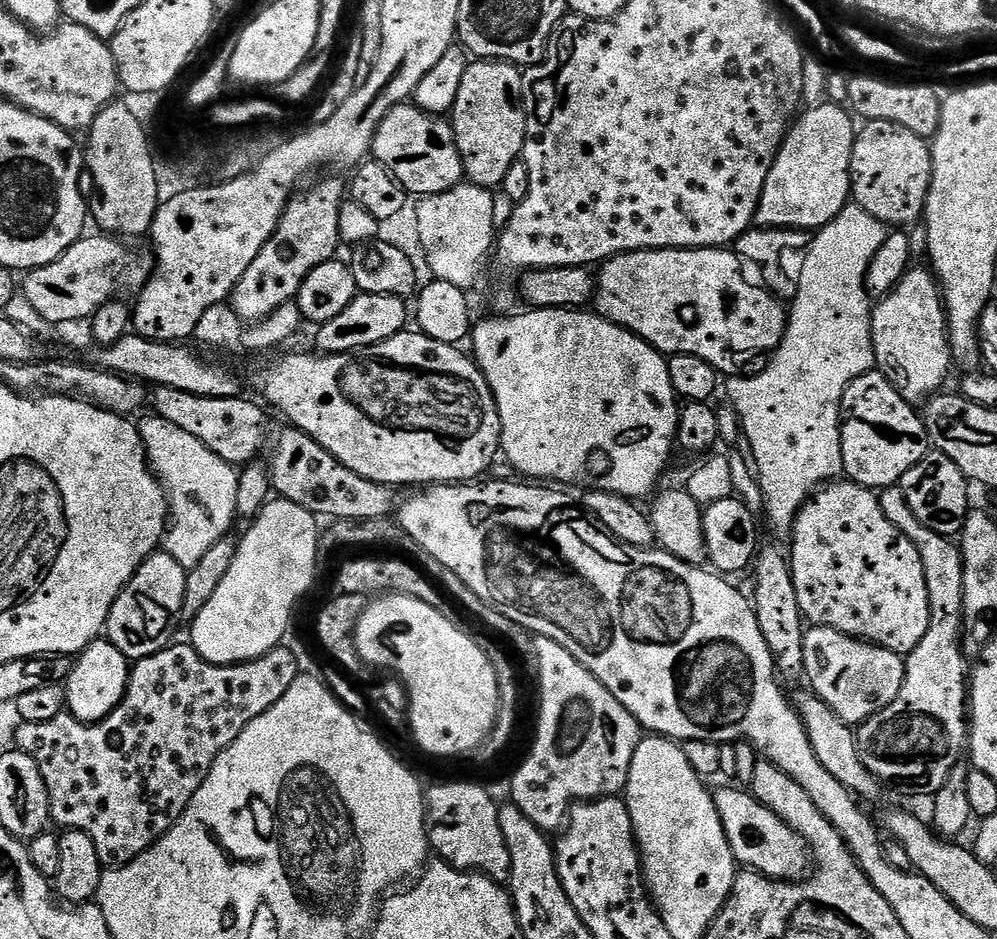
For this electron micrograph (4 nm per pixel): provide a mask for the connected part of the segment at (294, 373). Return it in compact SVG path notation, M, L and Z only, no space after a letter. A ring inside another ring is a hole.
M405 330L399 332L394 338L378 342L369 348L359 348L356 352L347 352L346 354L334 354L325 356L323 354L311 354L300 352L297 356L284 356L281 360L273 362L269 368L264 368L256 376L256 388L288 419L287 423L293 428L300 429L318 446L322 446L342 466L354 470L362 478L370 482L378 482L389 486L396 484L420 484L416 486L439 486L441 484L462 484L465 482L476 482L481 479L480 476L492 463L496 456L501 455L500 447L500 419L496 409L496 399L486 382L486 378L480 372L480 367L476 365L475 359L467 351L461 350L455 344L438 342L430 338L425 332L419 330Z

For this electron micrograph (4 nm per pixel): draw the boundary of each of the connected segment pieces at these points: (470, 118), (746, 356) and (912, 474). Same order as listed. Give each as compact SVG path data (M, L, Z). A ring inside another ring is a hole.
M502 60L469 63L466 78L462 78L462 87L458 90L458 98L450 113L450 123L454 130L454 138L458 142L458 154L467 183L489 190L499 189L506 178L506 170L510 170L510 166L514 166L514 162L521 159L528 125L528 119L518 99L521 92L522 72L517 65L506 64Z
M727 247L653 248L643 252L621 252L620 255L612 256L609 260L599 265L595 281L594 311L596 315L604 320L608 320L611 324L617 324L619 328L625 328L626 331L633 332L635 336L642 337L652 348L656 348L659 352L667 354L669 357L688 354L694 358L702 358L702 362L710 362L710 366L715 368L717 373L724 375L725 372L725 377L728 378L741 375L745 370L751 369L748 367L752 364L752 356L758 355L759 352L765 352L765 354L775 352L776 347L780 345L782 338L786 334L789 309L786 307L785 301L778 296L773 296L766 288L750 286L750 282L746 282L746 278L740 269L739 256L736 255L735 251L729 250Z
M929 450L922 462L918 462L918 466L906 470L898 486L904 492L904 501L910 506L910 510L914 510L914 518L918 518L922 526L949 538L959 537L970 511L970 481L954 461L946 458L946 454Z

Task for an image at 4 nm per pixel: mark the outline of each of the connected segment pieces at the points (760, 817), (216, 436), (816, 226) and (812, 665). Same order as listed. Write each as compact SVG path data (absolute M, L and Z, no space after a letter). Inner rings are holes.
M735 787L715 789L714 799L718 818L722 818L722 830L730 842L730 850L737 865L769 876L772 880L799 881L810 868L806 841L797 832L790 830L790 826L786 826L786 822L782 822L774 810L762 806L762 802L758 802L751 791Z
M157 387L151 393L150 404L155 415L174 422L178 430L194 434L198 442L210 446L218 458L233 466L247 466L257 459L268 440L268 420L264 412L252 400L243 400L243 395L234 397L198 397L182 390Z
M825 102L809 107L807 111L805 116L803 113L788 129L774 166L770 166L770 174L766 174L766 186L762 186L760 205L756 208L755 223L759 227L819 230L828 225L841 210L849 207L852 194L850 162L858 131L857 125L852 125L853 117L849 109L839 103Z
M809 627L804 634L804 670L803 675L808 676L811 691L824 700L843 721L850 726L859 726L874 714L880 712L894 698L898 698L898 690L902 690L904 681L905 657L897 652L880 648L876 644L869 644L858 640L854 636L847 636L833 628Z

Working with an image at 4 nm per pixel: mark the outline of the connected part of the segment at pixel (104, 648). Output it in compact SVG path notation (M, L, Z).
M107 638L95 640L75 657L72 673L69 674L67 711L83 724L97 724L108 717L122 702L130 679L130 661Z

